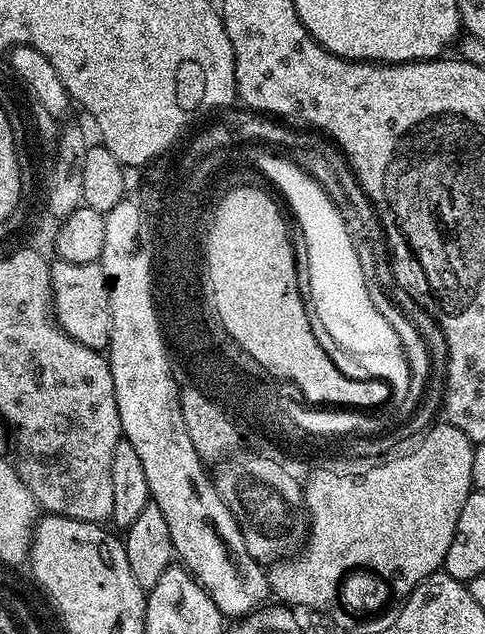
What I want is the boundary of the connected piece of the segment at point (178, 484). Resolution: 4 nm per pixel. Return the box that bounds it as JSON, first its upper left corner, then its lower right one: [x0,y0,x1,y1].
[99,199,270,618]

